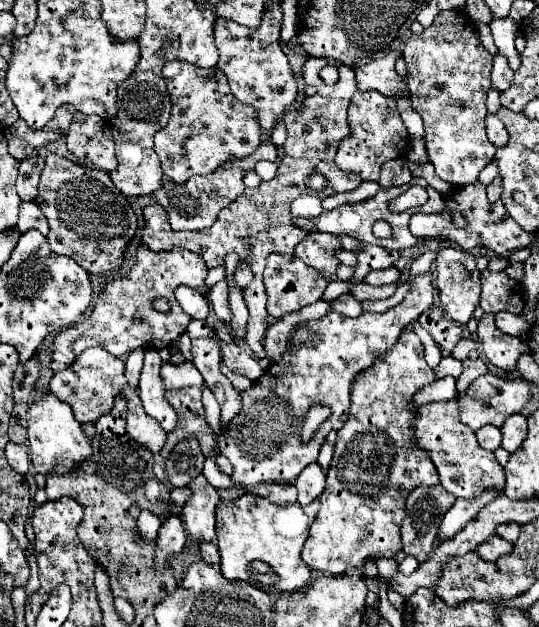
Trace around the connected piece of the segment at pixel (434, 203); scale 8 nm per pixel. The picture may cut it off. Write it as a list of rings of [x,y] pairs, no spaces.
[[[426,186],[426,192],[428,192],[428,202],[426,202],[424,206],[416,208],[416,210],[420,210],[420,212],[436,212],[436,210],[442,210],[442,208],[444,208],[442,194],[438,194],[436,190],[432,190],[432,188],[428,188],[428,186]]]

